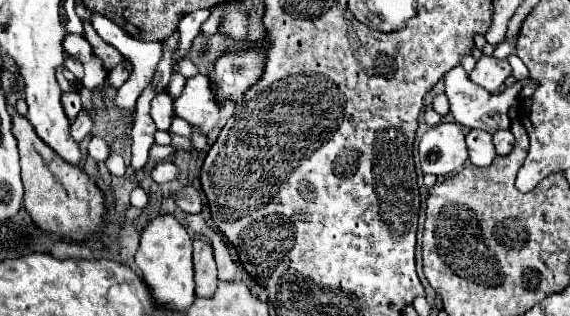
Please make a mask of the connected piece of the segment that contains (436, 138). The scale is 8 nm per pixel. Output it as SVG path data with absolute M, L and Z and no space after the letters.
M455 122L429 128L421 138L419 156L425 174L443 176L461 170L469 160L465 130Z

